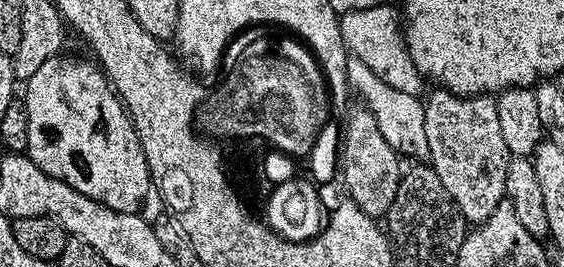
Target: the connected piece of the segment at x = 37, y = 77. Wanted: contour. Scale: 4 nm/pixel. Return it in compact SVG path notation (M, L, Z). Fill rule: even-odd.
M67 55L49 58L25 82L29 114L26 155L45 174L63 180L73 190L81 190L81 194L109 206L114 212L138 213L153 185L131 117L110 80L94 63L86 64Z

